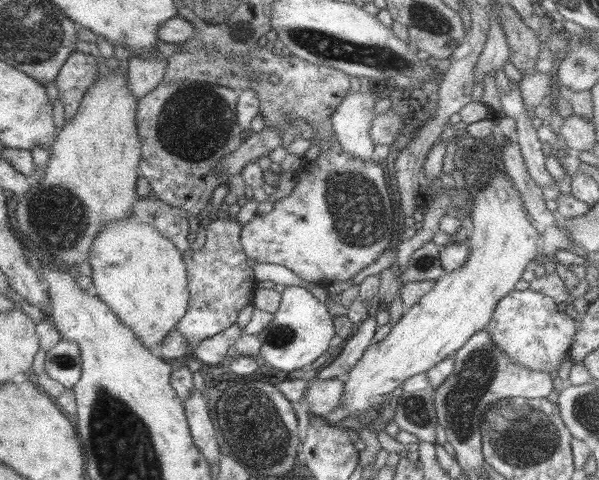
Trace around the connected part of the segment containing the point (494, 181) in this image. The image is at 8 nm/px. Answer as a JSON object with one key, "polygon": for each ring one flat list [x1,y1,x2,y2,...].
{"polygon":[[503,170,491,177,484,189,478,190,471,200,471,208,467,214,469,231,469,256,461,267,444,274,435,280,431,291,419,301,406,309,402,317,393,325,389,334,381,341,371,344,361,355,355,367,347,371,343,377,343,403,338,417,358,416,370,407,378,406,383,396,393,390,401,389,402,384,415,375,425,374,430,367,452,356,465,342,478,331,485,330,491,320,495,306,502,297,515,290,515,283,521,279,529,261,536,259,540,251,540,234,534,227,533,221,523,208,521,194,511,184]]}

